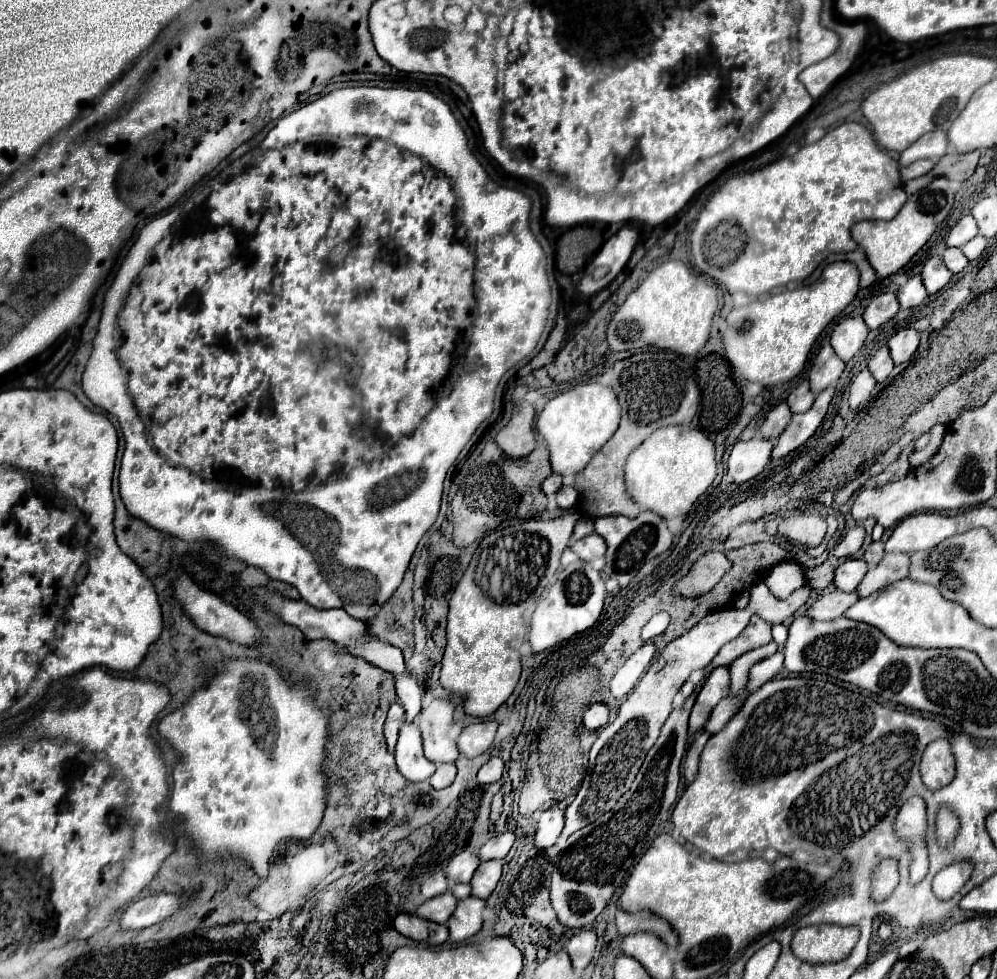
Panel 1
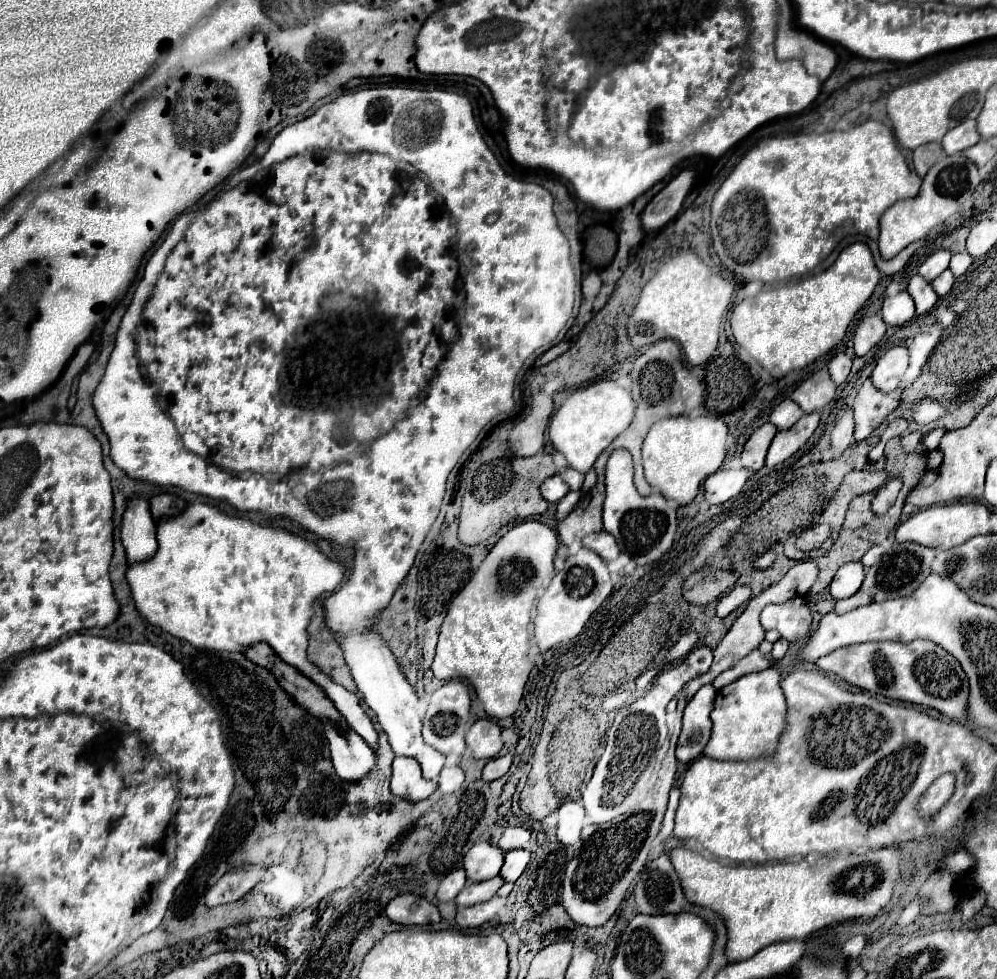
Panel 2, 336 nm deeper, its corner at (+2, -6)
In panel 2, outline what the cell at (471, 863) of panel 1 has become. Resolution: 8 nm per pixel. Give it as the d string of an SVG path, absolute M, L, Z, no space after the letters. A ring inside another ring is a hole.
M491 843L473 845L467 851L467 857L463 859L463 867L471 883L493 879L495 875L499 875L501 865L503 865L503 851Z

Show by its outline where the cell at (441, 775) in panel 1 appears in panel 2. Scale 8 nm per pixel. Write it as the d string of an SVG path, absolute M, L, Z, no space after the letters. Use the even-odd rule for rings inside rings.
M445 767L439 775L439 791L441 793L455 793L465 781L461 767Z

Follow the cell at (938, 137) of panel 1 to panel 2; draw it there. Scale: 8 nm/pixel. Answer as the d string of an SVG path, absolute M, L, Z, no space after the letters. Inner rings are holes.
M963 121L961 125L951 129L943 137L941 145L943 145L943 151L947 155L955 155L955 153L961 153L961 151L973 147L979 141L981 141L981 135L977 133L977 123L975 121Z

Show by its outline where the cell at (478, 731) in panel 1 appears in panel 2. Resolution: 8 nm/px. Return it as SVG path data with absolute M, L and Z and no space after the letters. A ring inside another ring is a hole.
M479 719L467 731L467 747L475 759L493 759L503 749L501 727L491 719Z

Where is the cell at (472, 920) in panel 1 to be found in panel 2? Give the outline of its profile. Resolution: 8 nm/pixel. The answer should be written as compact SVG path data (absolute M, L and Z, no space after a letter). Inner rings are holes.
M493 897L491 901L487 903L479 903L479 905L471 905L471 907L463 907L457 911L457 925L461 929L469 929L469 927L481 927L483 923L491 921L499 909L505 905L505 899L503 897Z

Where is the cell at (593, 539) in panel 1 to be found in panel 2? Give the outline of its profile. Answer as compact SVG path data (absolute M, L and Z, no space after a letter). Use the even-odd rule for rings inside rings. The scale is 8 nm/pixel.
M599 531L599 533L591 533L583 539L583 547L599 553L599 557L603 557L607 563L615 561L619 557L619 545L615 541L615 537L611 537L607 531Z

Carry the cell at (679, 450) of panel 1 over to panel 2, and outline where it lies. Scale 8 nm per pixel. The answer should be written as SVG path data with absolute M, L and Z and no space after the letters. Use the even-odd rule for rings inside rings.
M665 417L657 421L643 441L643 469L651 487L655 487L665 499L679 505L687 505L695 499L701 483L715 473L725 459L727 423L717 417Z

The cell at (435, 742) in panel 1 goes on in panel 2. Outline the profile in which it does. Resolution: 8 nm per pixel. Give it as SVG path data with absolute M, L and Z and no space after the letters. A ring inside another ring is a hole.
M457 679L447 681L431 695L431 703L423 719L423 739L445 755L461 757L465 751L465 725L469 721L469 707L471 707L469 687Z

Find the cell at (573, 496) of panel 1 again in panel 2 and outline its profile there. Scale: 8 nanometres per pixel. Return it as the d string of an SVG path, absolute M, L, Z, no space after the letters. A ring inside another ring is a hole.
M567 469L567 471L565 471L565 475L563 475L563 479L565 479L565 483L567 483L573 491L579 491L579 489L581 489L581 485L583 485L585 475L583 475L583 473L579 473L579 471L575 471L575 469Z

